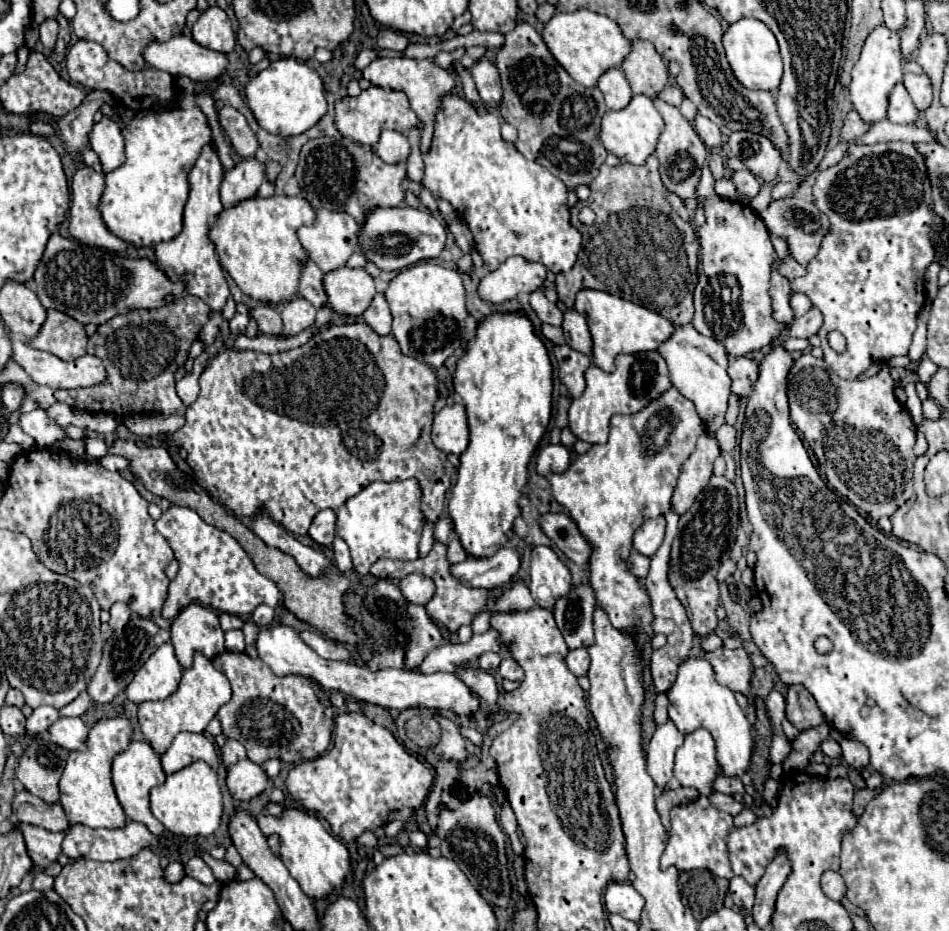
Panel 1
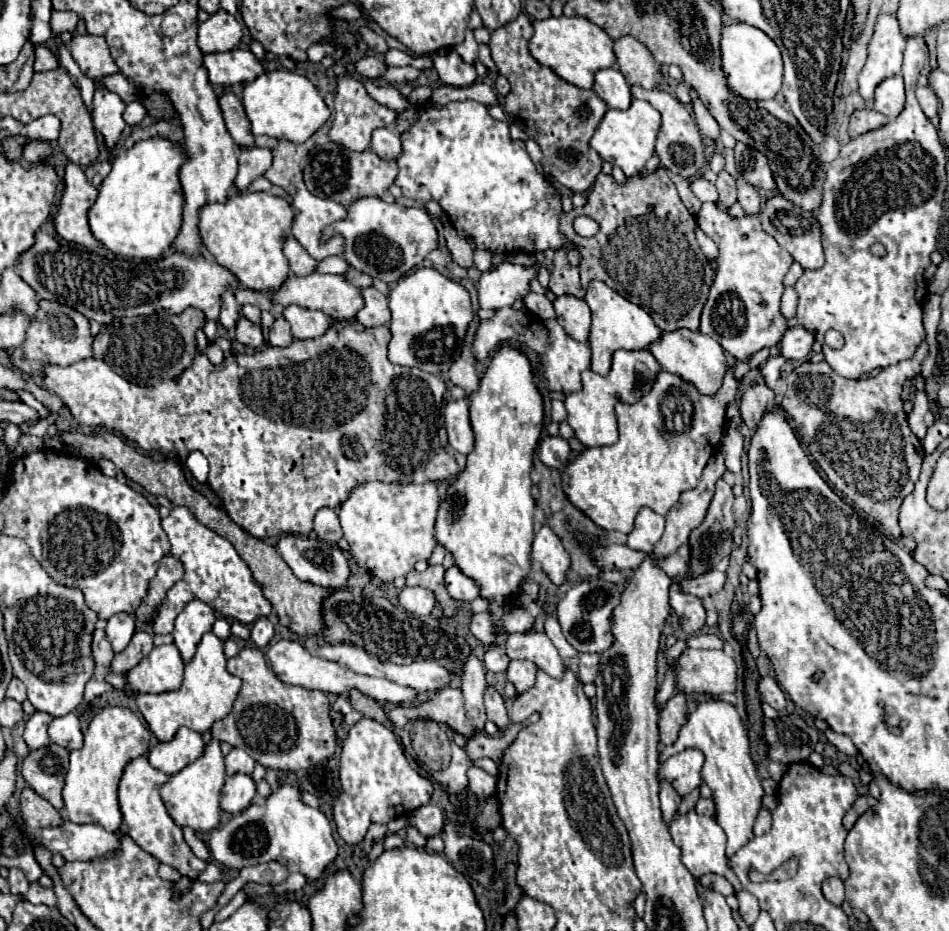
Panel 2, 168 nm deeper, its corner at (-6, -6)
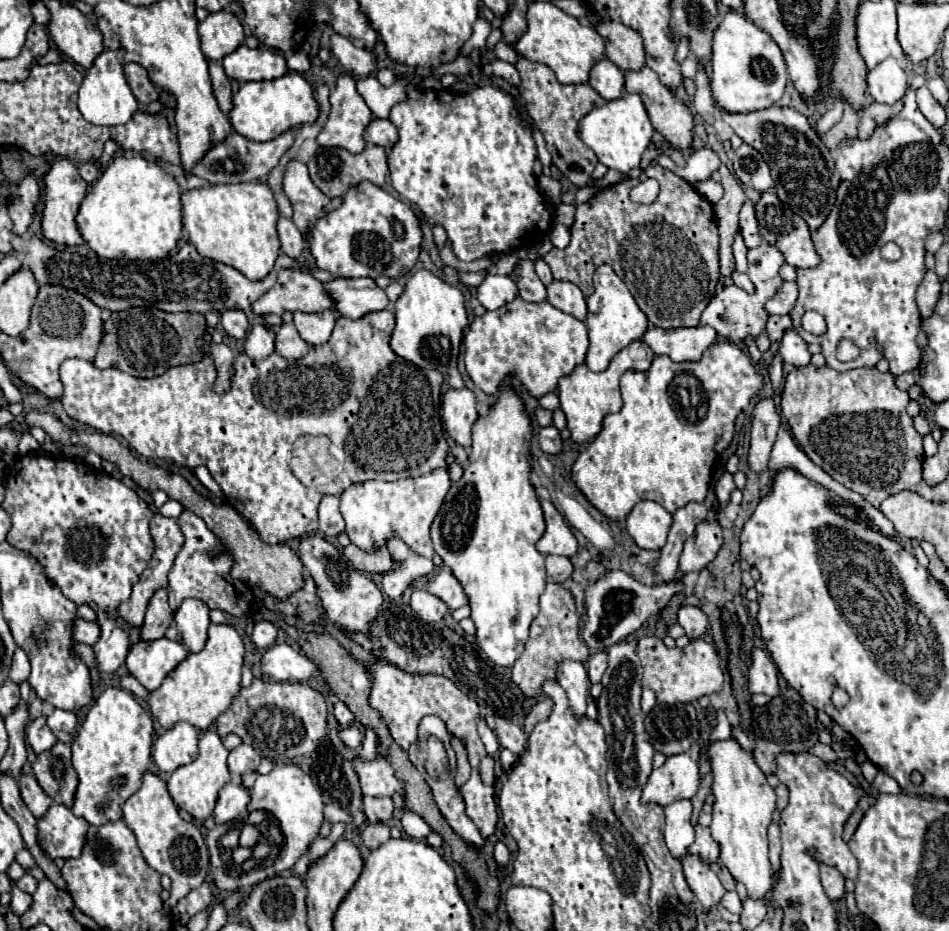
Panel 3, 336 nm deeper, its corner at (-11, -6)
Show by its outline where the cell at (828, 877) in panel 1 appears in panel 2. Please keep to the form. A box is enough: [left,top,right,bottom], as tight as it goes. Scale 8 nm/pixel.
[822,877,844,905]

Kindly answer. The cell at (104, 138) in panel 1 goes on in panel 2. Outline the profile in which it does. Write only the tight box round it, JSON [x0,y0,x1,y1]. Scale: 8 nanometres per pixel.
[92,89,126,151]

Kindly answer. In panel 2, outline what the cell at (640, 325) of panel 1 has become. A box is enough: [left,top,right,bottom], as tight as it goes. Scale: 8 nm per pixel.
[584,281,662,375]

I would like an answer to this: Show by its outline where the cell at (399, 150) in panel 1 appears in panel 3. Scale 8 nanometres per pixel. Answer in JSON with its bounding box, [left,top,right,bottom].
[365,117,399,151]

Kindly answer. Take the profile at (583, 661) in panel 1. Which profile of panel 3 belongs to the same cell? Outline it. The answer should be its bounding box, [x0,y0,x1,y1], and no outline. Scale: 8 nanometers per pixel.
[587,651,609,683]

